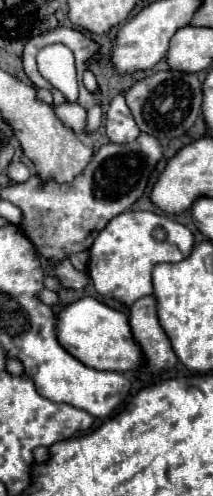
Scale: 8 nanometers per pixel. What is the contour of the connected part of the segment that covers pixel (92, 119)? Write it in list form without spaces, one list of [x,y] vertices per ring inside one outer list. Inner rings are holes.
[[[92,107],[92,109],[88,111],[86,133],[94,133],[94,131],[100,127],[100,121],[102,121],[102,111],[100,111],[100,107]]]

